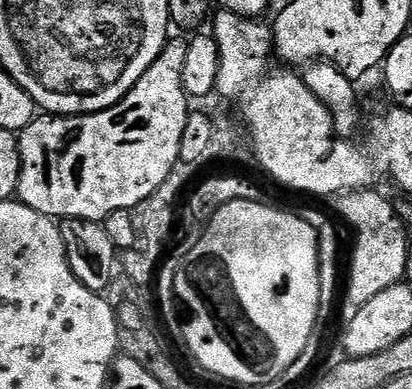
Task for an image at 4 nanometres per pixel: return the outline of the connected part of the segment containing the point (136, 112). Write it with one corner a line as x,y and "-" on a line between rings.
168,40
167,45
161,51
161,55
157,55
157,59
149,67
149,71
145,71
145,75
141,75
141,79
137,79
137,83
131,88
125,96
113,107
103,109
99,113
85,113
82,115
39,115
31,122
29,127
25,127
18,134
19,143
19,188
17,190
18,200
24,205
28,205
33,211
37,211
41,215
52,219
70,219
72,221
98,221
103,222
107,216
113,211
121,211
122,209
133,210
137,207
137,203
141,203
145,199
149,199
149,195
153,195
153,191
157,191
157,187
161,187
161,183
165,183
169,171
173,171
173,167
179,162
179,152
181,151
181,135
185,132
185,119
189,112
189,98
185,87
183,86
183,76
185,75
185,55
187,54
187,41

